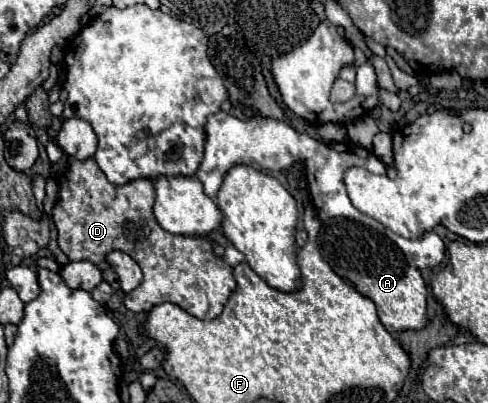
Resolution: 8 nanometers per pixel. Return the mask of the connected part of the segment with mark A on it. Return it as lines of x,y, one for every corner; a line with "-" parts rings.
335,217
323,221
317,243
323,259
333,267
333,271
341,279
351,281
361,295
369,297
377,305
377,315
387,331
391,329
401,333
419,331
425,327
425,281
419,269
411,267
407,259
403,259
403,251
399,251
399,247
395,247
395,243
385,233
351,219

